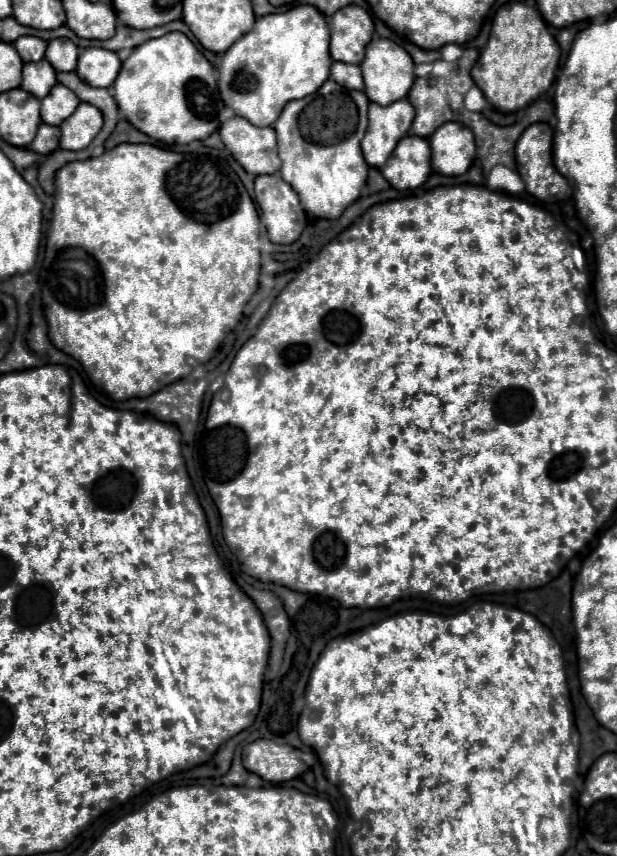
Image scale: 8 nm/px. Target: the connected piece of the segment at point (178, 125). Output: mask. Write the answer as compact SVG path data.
M169 32L137 46L113 82L113 96L123 116L137 130L165 144L205 140L219 128L217 72L181 32Z

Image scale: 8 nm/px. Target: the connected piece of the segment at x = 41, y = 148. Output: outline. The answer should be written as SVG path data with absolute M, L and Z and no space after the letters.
M41 124L33 144L29 144L29 150L37 152L37 154L49 154L59 148L59 138L61 138L59 128L53 128L49 124Z

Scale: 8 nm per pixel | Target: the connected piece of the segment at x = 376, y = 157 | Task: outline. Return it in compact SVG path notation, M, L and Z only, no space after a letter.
M397 100L391 106L369 104L369 128L361 140L361 150L369 166L381 168L389 158L389 152L397 146L413 122L413 106L409 100Z

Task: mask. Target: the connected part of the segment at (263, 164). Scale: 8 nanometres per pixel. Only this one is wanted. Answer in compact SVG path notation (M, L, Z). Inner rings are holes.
M241 116L227 120L221 130L221 140L233 158L253 176L275 174L281 168L277 156L277 140L273 128L255 128ZM275 146L275 160L273 160Z

